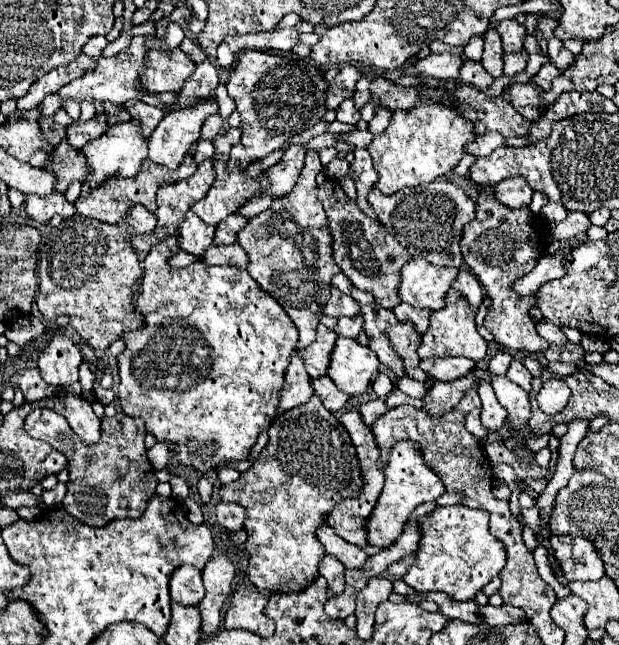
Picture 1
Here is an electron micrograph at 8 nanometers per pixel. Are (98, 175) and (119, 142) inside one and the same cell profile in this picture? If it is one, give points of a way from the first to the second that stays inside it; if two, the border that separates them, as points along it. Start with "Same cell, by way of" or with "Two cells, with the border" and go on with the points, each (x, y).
Same cell, by way of (108, 159)

